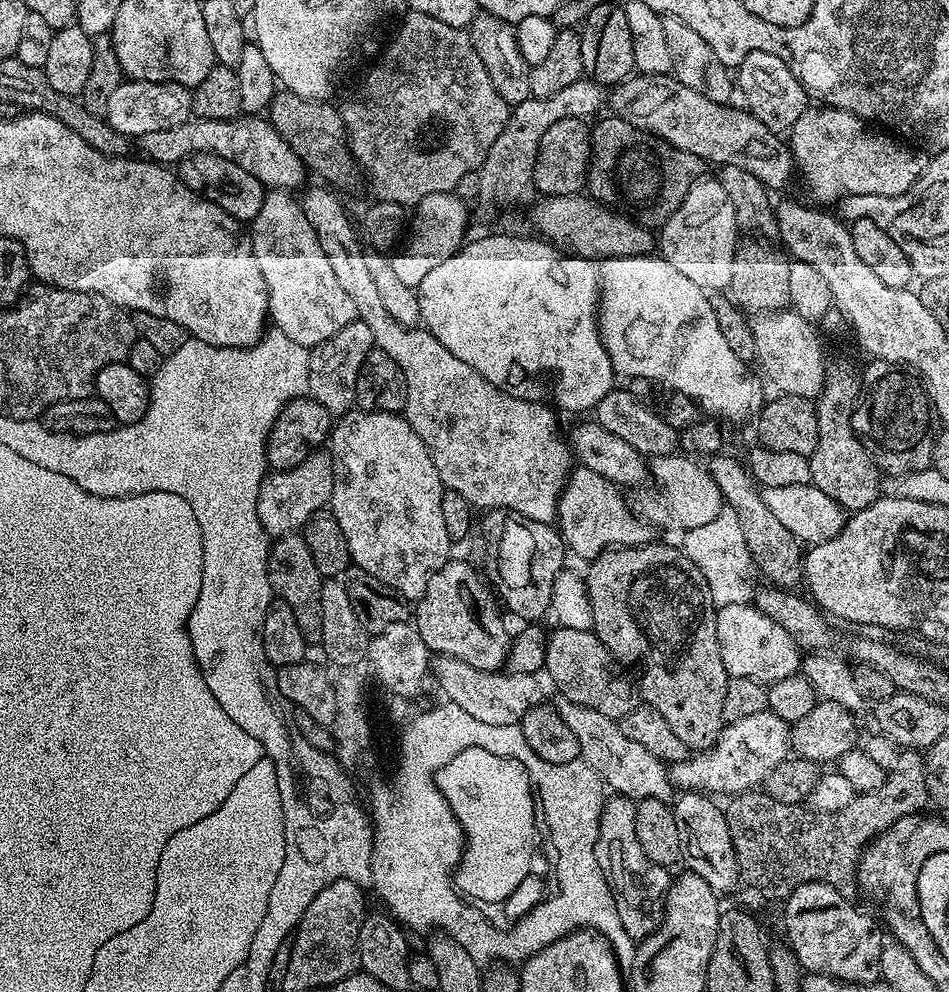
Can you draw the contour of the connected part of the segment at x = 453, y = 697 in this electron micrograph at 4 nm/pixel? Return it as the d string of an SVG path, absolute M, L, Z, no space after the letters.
M443 654L431 661L430 672L433 677L436 675L436 680L444 691L443 699L447 703L462 706L470 718L478 718L478 722L487 722L489 726L519 725L522 717L545 699L539 679L530 674L514 674L507 670L478 670L467 662Z

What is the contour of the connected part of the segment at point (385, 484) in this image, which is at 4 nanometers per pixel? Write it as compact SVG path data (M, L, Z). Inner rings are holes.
M353 410L344 413L332 425L330 455L334 470L334 490L330 511L338 518L342 534L350 546L352 563L394 586L409 602L415 602L426 594L430 578L447 564L448 551L454 548L453 540L446 534L446 522L442 519L442 498L446 491L438 478L434 458L418 434L399 412L361 412Z

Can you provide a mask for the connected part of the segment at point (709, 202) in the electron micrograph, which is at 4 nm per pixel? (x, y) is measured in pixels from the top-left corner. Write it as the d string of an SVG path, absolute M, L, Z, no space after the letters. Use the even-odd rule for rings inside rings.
M701 178L692 183L682 206L678 206L678 210L674 210L672 217L659 229L658 252L666 262L670 262L670 266L674 266L674 270L690 278L694 286L724 290L734 278L734 254L742 229L736 220L730 194L722 190L719 179L708 179Z

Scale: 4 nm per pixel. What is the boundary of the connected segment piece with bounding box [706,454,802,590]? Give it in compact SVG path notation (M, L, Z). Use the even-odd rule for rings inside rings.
M727 454L709 455L706 460L708 473L718 482L724 495L725 505L735 509L745 534L746 546L752 555L755 567L765 576L764 580L783 589L792 590L802 580L802 545L795 540L786 526L774 518L774 510L766 506L764 493L752 478L751 472Z

